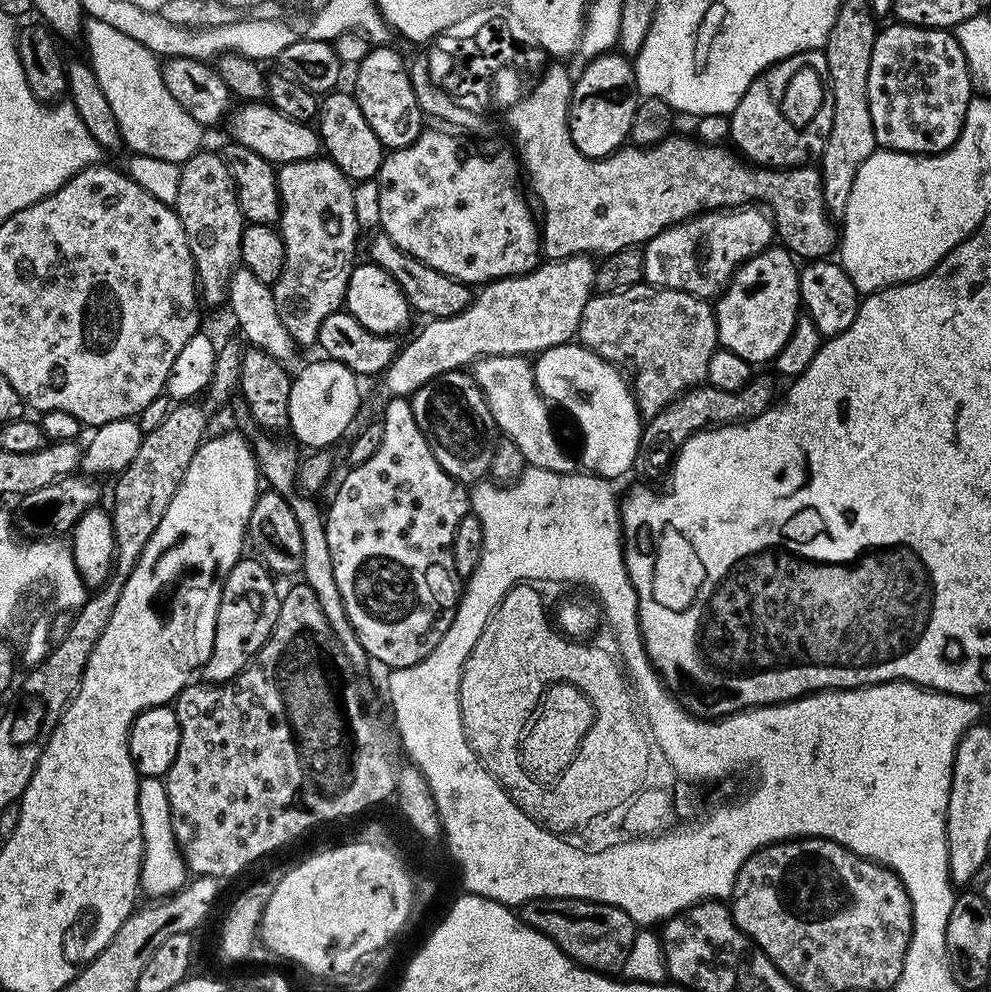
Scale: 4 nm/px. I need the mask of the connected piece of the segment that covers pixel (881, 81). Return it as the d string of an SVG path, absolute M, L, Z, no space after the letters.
M892 22L889 28L881 27L876 34L874 42L874 54L870 54L870 82L868 83L868 97L870 98L870 118L874 122L874 134L877 145L881 149L894 152L911 152L913 154L939 154L946 149L952 148L954 142L960 136L960 131L966 118L968 103L974 98L971 84L971 76L968 73L966 55L962 52L951 31L943 28L920 28L916 24L901 24Z

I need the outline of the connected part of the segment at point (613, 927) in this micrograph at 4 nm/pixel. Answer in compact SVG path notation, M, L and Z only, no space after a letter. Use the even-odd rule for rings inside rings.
M527 900L518 915L525 924L550 937L571 960L605 974L623 969L626 954L630 954L630 942L634 942L638 931L638 926L620 908L593 904L590 900Z

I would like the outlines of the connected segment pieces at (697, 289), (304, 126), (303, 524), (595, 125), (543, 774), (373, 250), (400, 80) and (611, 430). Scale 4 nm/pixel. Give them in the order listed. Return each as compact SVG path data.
M759 207L717 208L701 212L698 216L688 217L681 224L673 224L671 228L662 230L654 239L643 245L644 280L657 288L682 290L700 300L711 301L728 287L737 268L741 268L750 258L763 252L773 240L774 225L771 215Z
M244 102L231 109L227 117L228 132L235 143L246 146L246 150L254 150L254 154L262 154L274 166L315 160L321 155L320 134L311 123L303 120L291 120L286 114L272 107L268 102Z
M260 434L257 440L251 441L252 450L256 454L256 467L260 470L263 483L271 491L287 498L294 510L294 518L298 518L298 526L302 530L303 583L308 584L310 590L314 590L314 594L318 594L318 604L322 606L322 612L326 614L326 622L332 627L332 632L336 635L338 643L344 647L349 662L353 666L369 663L370 657L356 636L354 626L348 621L346 606L342 602L342 594L338 594L338 582L334 582L334 562L330 562L330 542L326 542L325 509L319 508L312 501L315 499L311 495L297 494L296 465L298 455L296 456L295 450L286 441L280 439L284 438L277 438L272 434Z
M615 51L605 52L594 60L583 65L580 77L575 77L572 85L572 97L568 99L568 129L570 138L576 149L590 160L603 160L611 156L619 148L625 147L630 134L630 122L634 122L634 110L638 103L638 89L636 86L636 70L633 61Z
M555 684L548 688L538 707L526 721L519 756L527 773L535 780L557 779L574 758L574 746L581 744L595 720L593 706L577 688L570 684Z
M382 230L377 231L373 236L376 237L368 244L367 259L382 270L386 270L386 274L390 274L390 278L394 278L394 282L398 282L409 309L413 313L421 312L424 318L441 320L466 310L466 306L472 303L473 289L463 280L455 280L453 276L442 274L442 270L434 270L430 266L426 266L426 262L406 254L401 248L394 246L394 242L390 242L390 238Z
M392 46L369 47L366 58L362 58L362 62L354 68L354 95L358 106L362 106L366 122L370 122L374 134L378 134L388 150L410 146L410 142L417 140L422 131L420 100L416 96L417 89L412 83L409 65L404 65L403 58L394 49Z
M579 342L559 344L539 353L534 360L534 371L536 388L541 396L553 405L561 404L576 419L576 424L580 427L580 436L584 439L584 464L588 467L585 469L589 473L605 478L624 476L628 471L631 473L640 445L642 417L640 411L636 409L636 400L632 397L632 390L625 373Z

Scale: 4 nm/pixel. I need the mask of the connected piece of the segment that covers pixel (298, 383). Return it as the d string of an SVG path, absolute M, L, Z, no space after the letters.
M319 358L313 364L308 364L300 373L295 373L292 389L290 390L290 418L288 428L302 443L305 449L319 450L321 448L332 448L335 440L344 436L344 431L352 424L356 411L360 408L360 388L356 373L349 370L346 365L337 360Z

